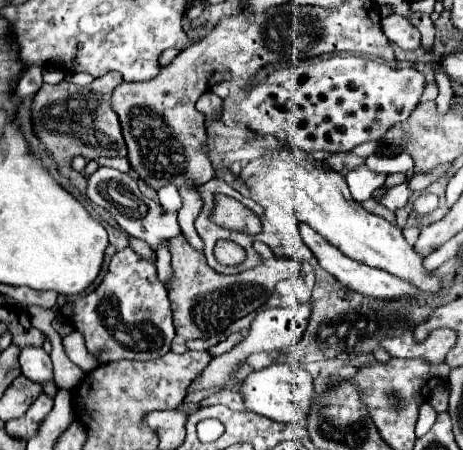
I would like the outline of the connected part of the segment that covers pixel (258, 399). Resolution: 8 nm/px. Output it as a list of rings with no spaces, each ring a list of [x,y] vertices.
[[[281,362],[281,364],[271,364],[269,368],[263,368],[259,372],[253,372],[245,378],[243,384],[243,398],[247,410],[261,414],[269,420],[281,422],[281,424],[301,424],[311,408],[313,400],[313,378],[307,370]]]

